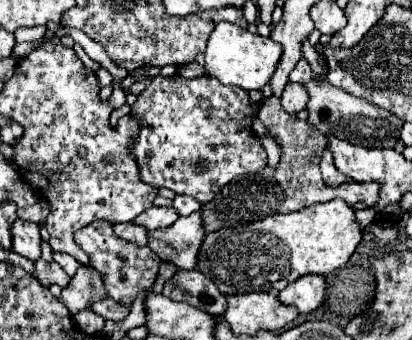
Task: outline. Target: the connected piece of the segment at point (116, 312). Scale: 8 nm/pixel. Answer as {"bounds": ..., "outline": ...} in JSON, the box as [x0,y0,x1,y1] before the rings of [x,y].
{"bounds":[94,296,130,320],"outline":[[[108,296],[102,300],[94,302],[94,312],[100,314],[106,320],[124,320],[126,314],[130,312],[130,308],[120,308],[120,304],[112,302]]]}

